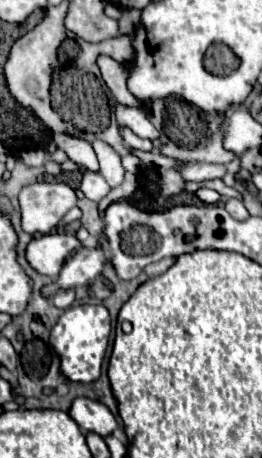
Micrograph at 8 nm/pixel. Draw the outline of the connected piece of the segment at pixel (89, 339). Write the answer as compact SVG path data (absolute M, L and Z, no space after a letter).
M84 304L66 310L52 328L52 346L60 354L62 372L74 382L94 382L100 376L100 366L108 348L110 316L102 304Z

